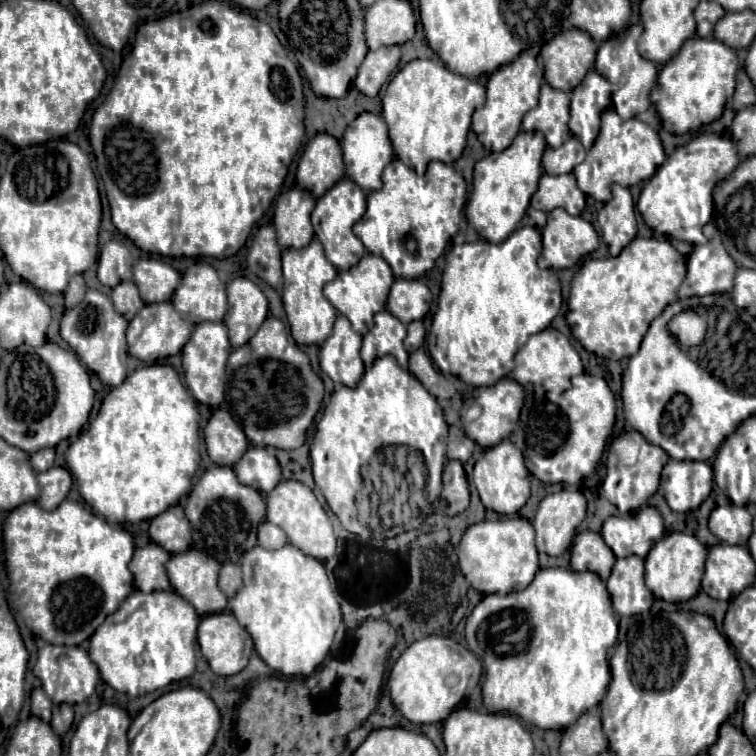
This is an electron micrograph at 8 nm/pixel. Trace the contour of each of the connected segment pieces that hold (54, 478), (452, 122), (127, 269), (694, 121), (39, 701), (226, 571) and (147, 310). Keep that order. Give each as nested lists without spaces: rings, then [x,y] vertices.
[[[54,466],[38,474],[38,484],[40,484],[38,506],[44,510],[54,510],[68,496],[72,486],[72,476],[66,468]]]
[[[408,62],[392,78],[382,100],[382,118],[390,128],[390,140],[398,160],[410,166],[416,174],[424,174],[426,164],[432,160],[454,164],[466,146],[472,114],[484,100],[486,88],[482,84],[450,72],[442,62]]]
[[[110,240],[100,250],[98,280],[104,286],[116,286],[122,280],[132,280],[132,256],[122,242]]]
[[[690,38],[680,52],[662,68],[658,84],[650,94],[656,106],[662,128],[672,134],[686,134],[704,124],[710,124],[722,116],[726,98],[732,96],[736,86],[738,56],[726,44],[714,38]]]
[[[39,687],[32,691],[31,701],[31,714],[39,717],[45,722],[49,722],[52,716],[52,702],[51,700],[44,699],[44,690]]]
[[[230,562],[224,564],[220,570],[218,586],[228,598],[232,598],[242,588],[242,568],[238,564],[230,564]]]
[[[172,301],[158,302],[154,304],[146,304],[136,316],[134,320],[128,324],[126,330],[126,340],[128,340],[128,352],[132,356],[136,356],[142,362],[156,362],[160,358],[168,358],[174,354],[180,354],[182,346],[188,342],[192,334],[192,324],[188,320],[184,320],[176,310]]]

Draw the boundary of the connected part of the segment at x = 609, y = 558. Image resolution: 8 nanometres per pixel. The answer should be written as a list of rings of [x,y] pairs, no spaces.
[[[580,532],[574,538],[570,568],[572,570],[590,570],[596,572],[602,580],[610,576],[610,570],[616,562],[614,552],[606,546],[604,538],[598,532]]]

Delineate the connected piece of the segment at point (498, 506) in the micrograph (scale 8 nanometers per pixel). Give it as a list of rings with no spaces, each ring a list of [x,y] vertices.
[[[510,440],[488,448],[484,456],[474,464],[474,484],[482,504],[498,514],[514,516],[530,498],[530,472],[524,466],[522,452]]]

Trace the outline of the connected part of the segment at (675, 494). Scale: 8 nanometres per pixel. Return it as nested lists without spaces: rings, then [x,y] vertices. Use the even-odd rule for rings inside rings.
[[[670,460],[662,470],[658,492],[674,512],[690,512],[708,498],[712,484],[712,466],[708,462]]]

